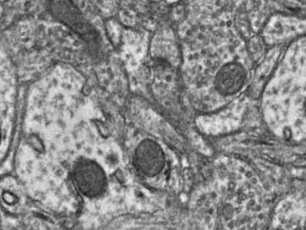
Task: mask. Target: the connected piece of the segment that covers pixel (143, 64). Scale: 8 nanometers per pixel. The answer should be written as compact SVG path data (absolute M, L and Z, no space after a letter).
M140 26L138 28L124 27L117 51L128 78L131 95L145 98L163 112L157 105L148 86L149 68L156 65L149 55L152 34Z

